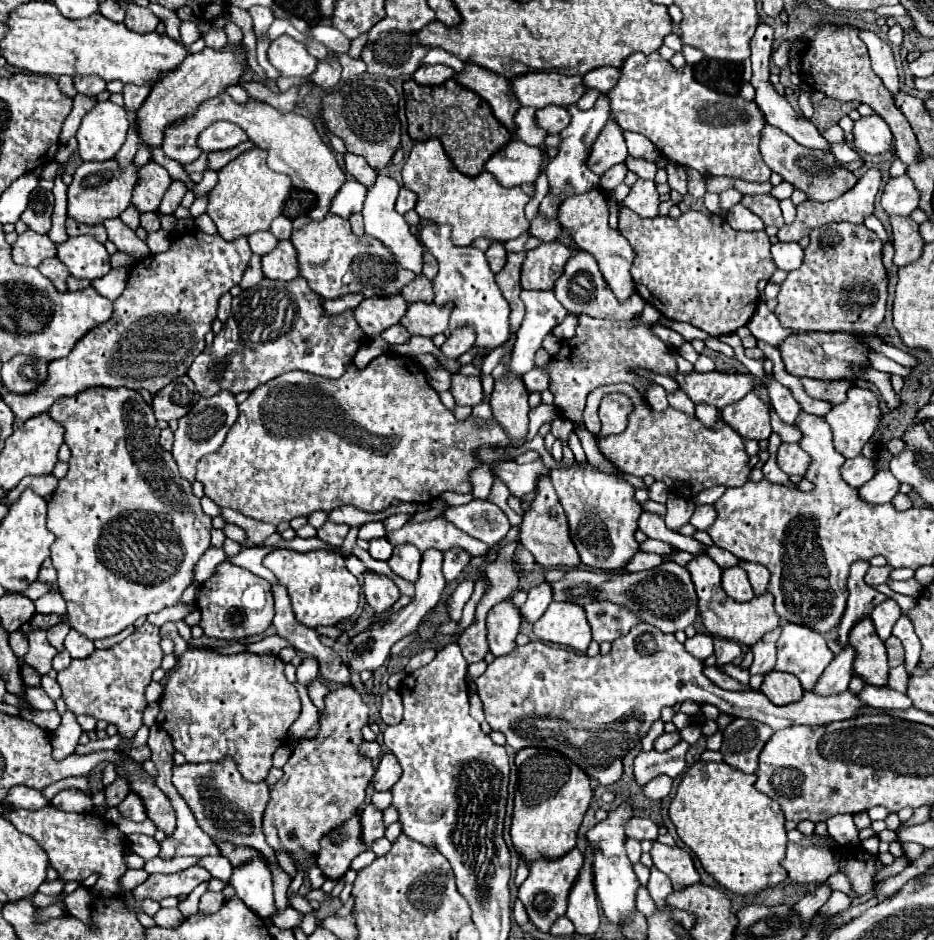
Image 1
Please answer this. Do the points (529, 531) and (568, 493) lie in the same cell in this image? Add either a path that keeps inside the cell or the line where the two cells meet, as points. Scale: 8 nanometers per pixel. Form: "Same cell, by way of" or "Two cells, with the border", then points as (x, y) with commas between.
Two cells, with the border (549, 477), (554, 485), (560, 504), (566, 513), (570, 536), (580, 555), (581, 562)

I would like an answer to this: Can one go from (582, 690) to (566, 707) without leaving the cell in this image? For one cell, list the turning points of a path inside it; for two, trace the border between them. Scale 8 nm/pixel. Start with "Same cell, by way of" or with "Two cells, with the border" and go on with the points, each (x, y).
Same cell, by way of (572, 695)

